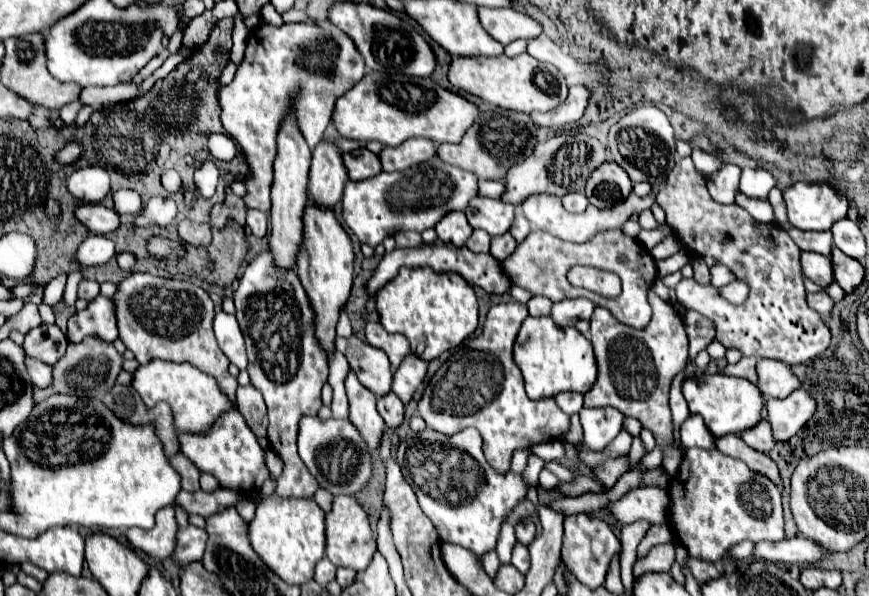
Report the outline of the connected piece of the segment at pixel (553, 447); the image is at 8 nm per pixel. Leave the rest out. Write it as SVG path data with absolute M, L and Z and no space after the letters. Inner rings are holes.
M548 442L548 444L534 446L532 452L536 456L542 456L546 462L550 462L550 460L564 460L566 458L566 452L564 452L564 448L562 448L560 442Z

